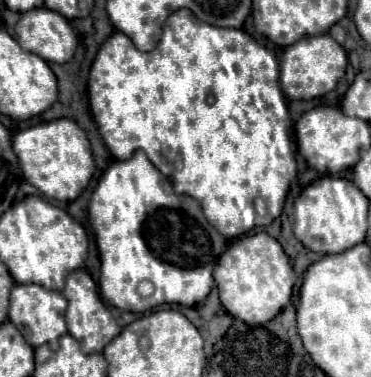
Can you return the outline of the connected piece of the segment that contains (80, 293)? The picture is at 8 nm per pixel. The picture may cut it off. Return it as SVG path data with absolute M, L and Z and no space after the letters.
M77 269L67 277L67 285L63 289L63 295L67 299L67 313L65 313L65 321L67 321L67 331L69 335L73 335L79 343L81 349L85 353L99 353L105 349L105 345L117 337L117 333L121 333L121 327L117 325L117 321L113 319L113 315L109 313L109 309L105 307L105 303L99 297L97 285L93 283L91 275L85 269Z

